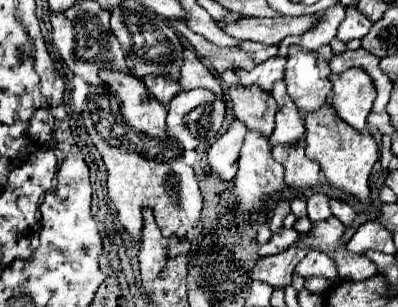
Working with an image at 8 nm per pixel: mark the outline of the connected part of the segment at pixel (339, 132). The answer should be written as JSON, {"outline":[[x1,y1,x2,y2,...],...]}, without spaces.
{"outline":[[325,102,319,110,309,112,305,116,305,142,307,142,307,156,311,160,315,160,321,170,325,172,327,180,353,194,357,200,361,200,363,204,371,202,371,192,369,192,369,174,373,164,379,158,379,148,377,142,373,140,373,136,369,132,355,132,355,128,351,128,349,124,343,124,343,120,339,120,339,116,335,116,335,112,331,112,331,104]]}

